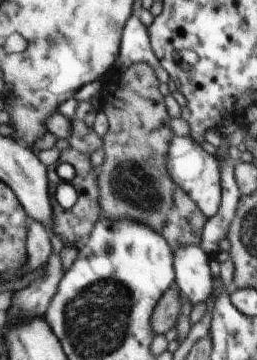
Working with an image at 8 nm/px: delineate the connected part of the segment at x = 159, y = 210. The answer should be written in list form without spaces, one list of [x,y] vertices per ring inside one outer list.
[[[146,62],[134,63],[124,75],[118,77],[117,88],[106,92],[100,111],[106,114],[109,131],[102,137],[105,151],[104,163],[98,171],[99,202],[102,216],[117,222],[132,220],[148,226],[158,232],[170,246],[173,253],[187,245],[198,246],[201,243],[203,227],[207,217],[196,205],[196,202],[172,178],[167,170],[167,151],[175,136],[170,128],[171,117],[166,110],[164,96],[158,87],[160,82],[154,74],[153,67]]]

